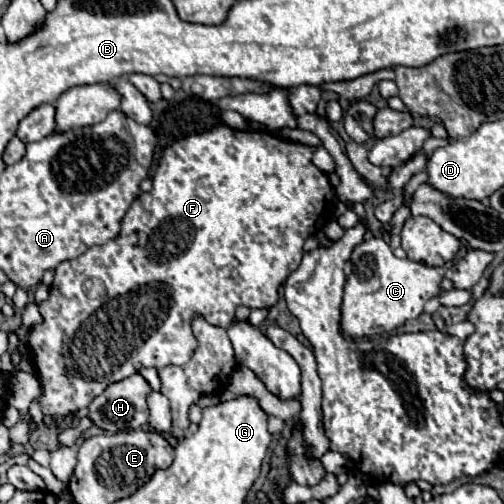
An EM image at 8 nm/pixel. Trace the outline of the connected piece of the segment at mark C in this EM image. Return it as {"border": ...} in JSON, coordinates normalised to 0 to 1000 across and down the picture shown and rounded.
{"border":[[[736,470],[708,486],[700,494],[696,518],[704,526],[704,538],[685,562],[677,605],[677,649],[681,661],[696,673],[776,661],[804,637],[827,633],[839,621],[843,601],[875,577],[875,530],[855,530],[815,514],[792,514],[756,470]]]}

